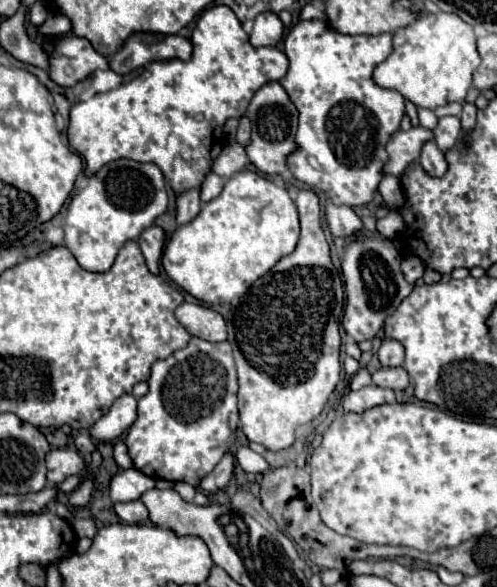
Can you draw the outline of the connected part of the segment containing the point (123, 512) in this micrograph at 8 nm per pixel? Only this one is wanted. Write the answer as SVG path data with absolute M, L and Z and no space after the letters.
M132 501L132 503L116 503L114 505L118 517L124 523L146 523L148 521L148 509L144 507L142 501Z

